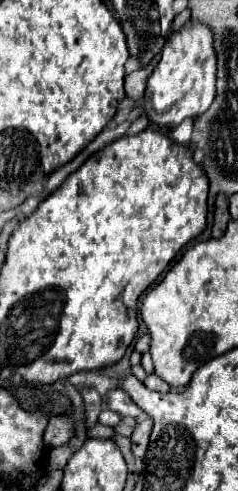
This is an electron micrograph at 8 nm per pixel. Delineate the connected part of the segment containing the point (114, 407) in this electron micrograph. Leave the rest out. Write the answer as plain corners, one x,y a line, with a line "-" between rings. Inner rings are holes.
113,389
113,391
109,391
107,393
107,399
105,399
105,405
111,409
111,411
115,411
115,413
119,413
121,417
133,417
133,419
137,419
137,417
141,417
141,409
131,401
131,397
123,391
123,389

